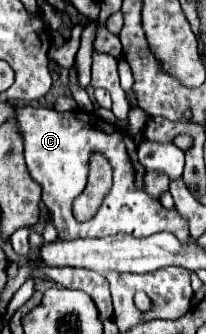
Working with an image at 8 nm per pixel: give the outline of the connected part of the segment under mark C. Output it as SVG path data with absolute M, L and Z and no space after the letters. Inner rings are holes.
M16 108L18 128L24 132L24 158L32 180L42 186L42 200L50 210L52 224L58 232L58 240L70 240L74 236L112 236L112 234L130 234L130 236L150 236L152 232L170 232L184 244L190 242L186 222L178 216L176 210L166 210L160 202L152 200L144 188L144 166L138 162L136 142L118 126L102 120L92 112L72 110L58 112L54 108ZM92 150L102 150L112 162L114 186L112 192L104 198L96 216L78 222L72 216L72 202L78 198L86 186L88 178L88 158Z

